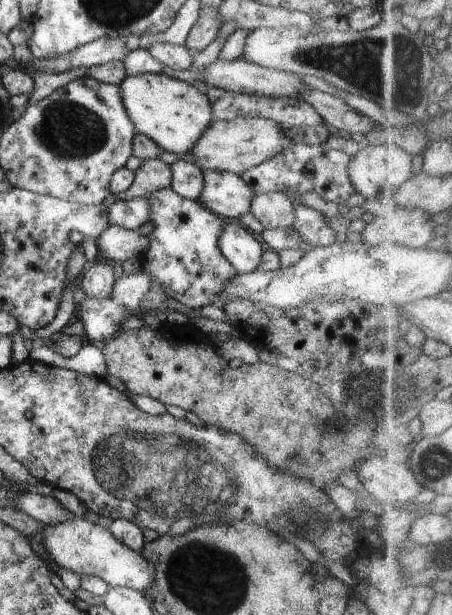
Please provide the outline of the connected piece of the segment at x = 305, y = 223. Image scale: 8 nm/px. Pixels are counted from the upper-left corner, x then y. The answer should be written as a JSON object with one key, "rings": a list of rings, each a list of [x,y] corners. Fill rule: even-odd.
{"rings":[[[281,192],[295,208],[295,224],[293,230],[301,234],[301,238],[315,247],[331,246],[337,243],[336,232],[329,226],[329,218],[319,211],[306,206],[299,192]]]}

